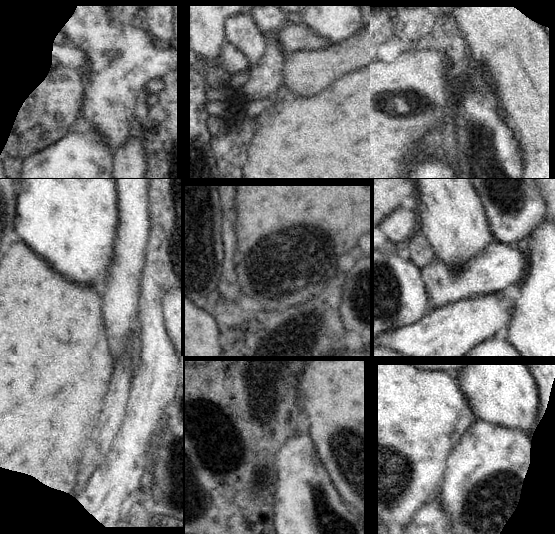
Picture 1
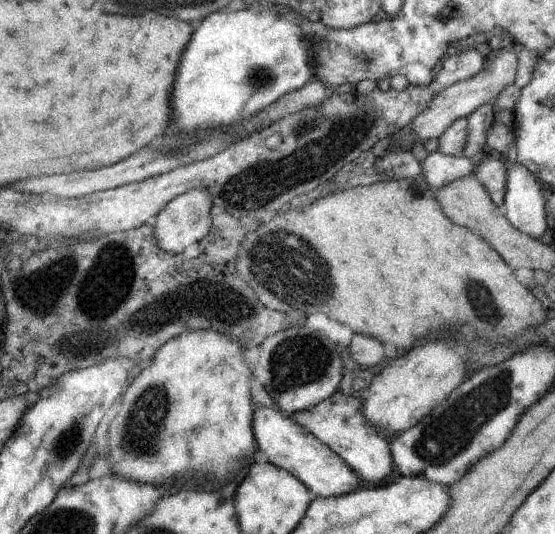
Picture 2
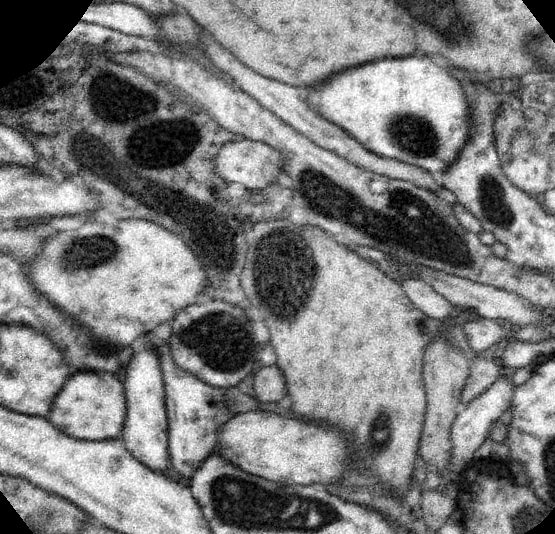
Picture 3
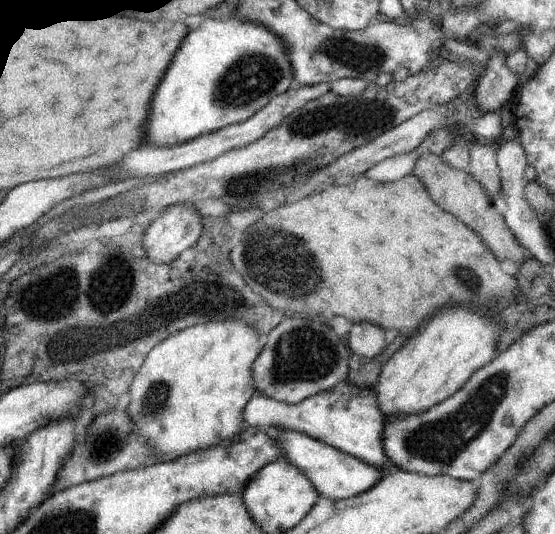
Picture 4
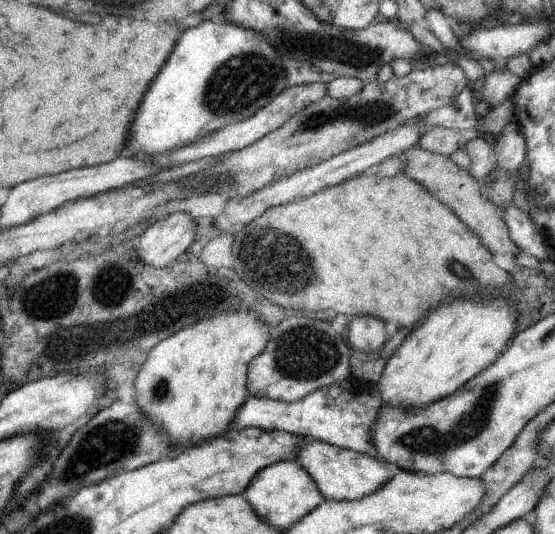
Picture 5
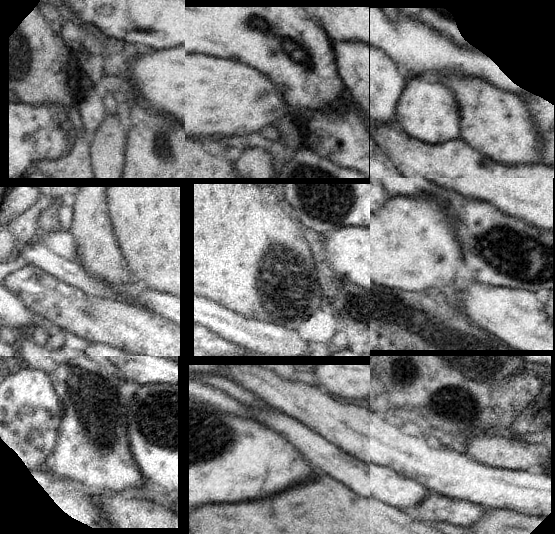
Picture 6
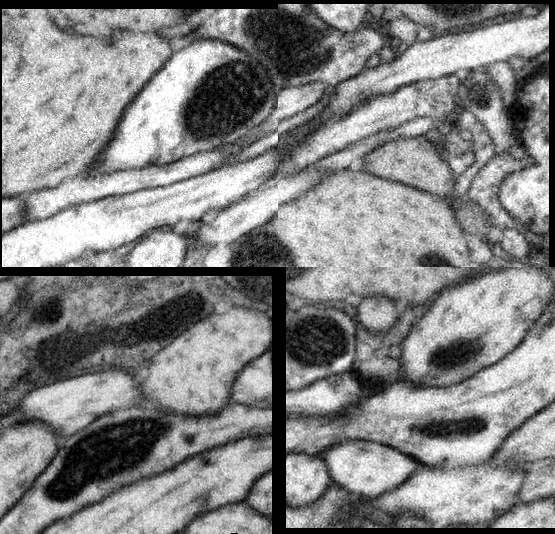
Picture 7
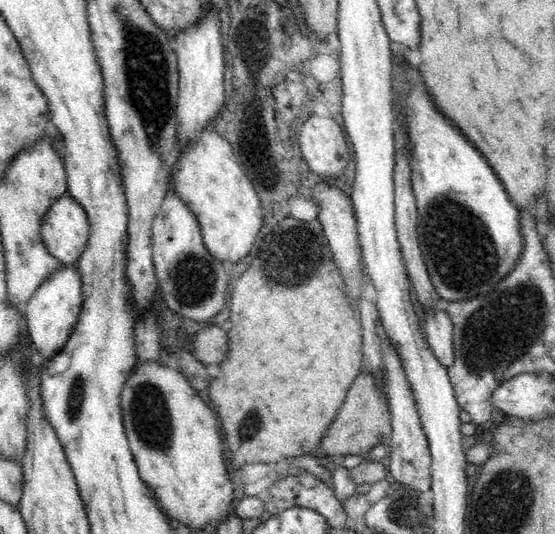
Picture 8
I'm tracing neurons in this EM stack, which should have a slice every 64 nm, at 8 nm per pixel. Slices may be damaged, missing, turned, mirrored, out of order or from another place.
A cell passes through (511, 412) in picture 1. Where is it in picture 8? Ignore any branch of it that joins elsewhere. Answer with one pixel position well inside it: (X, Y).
(64, 231)

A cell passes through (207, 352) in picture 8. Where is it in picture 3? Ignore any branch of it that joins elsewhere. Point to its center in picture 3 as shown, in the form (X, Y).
(268, 382)

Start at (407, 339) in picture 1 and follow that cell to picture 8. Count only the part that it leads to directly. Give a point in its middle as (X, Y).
(50, 313)

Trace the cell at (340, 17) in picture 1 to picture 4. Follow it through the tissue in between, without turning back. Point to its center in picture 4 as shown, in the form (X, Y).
(527, 229)

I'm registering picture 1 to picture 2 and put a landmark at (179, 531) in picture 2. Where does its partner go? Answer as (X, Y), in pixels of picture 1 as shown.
(483, 476)

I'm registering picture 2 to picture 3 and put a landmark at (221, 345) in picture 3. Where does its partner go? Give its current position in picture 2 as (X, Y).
(305, 359)

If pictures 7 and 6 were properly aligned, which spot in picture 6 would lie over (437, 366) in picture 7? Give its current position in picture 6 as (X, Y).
(245, 91)

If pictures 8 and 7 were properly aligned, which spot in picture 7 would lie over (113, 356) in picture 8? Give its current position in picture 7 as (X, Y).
(410, 400)

